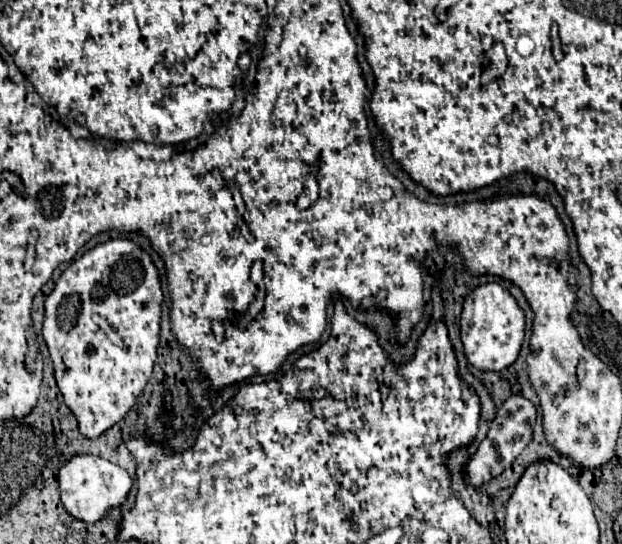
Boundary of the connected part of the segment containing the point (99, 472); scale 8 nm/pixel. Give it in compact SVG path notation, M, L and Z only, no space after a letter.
M76 455L72 457L62 469L60 469L60 499L64 509L84 521L84 523L96 523L110 515L112 509L120 507L130 493L132 479L130 475L120 467L110 463L108 459L96 457L96 455Z

